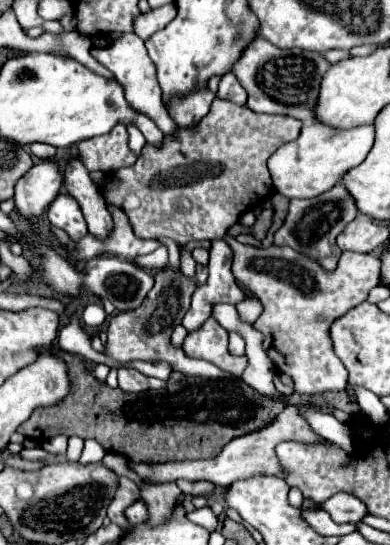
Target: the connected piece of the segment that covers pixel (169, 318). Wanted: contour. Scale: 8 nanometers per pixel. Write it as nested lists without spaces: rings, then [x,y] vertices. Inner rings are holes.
[[[166,266],[164,270],[158,270],[154,274],[154,288],[146,296],[144,304],[136,310],[130,312],[120,312],[114,316],[114,320],[108,326],[108,344],[106,344],[106,356],[114,360],[166,360],[174,370],[200,376],[200,378],[236,378],[228,372],[222,372],[220,368],[204,362],[204,360],[194,360],[184,354],[184,350],[174,348],[170,344],[172,330],[182,322],[188,306],[192,292],[196,290],[196,282],[192,278],[186,278],[180,270]]]

